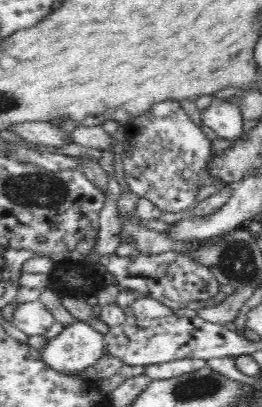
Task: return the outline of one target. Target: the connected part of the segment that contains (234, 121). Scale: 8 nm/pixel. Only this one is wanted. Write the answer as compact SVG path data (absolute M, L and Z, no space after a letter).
M213 98L211 105L201 110L201 119L202 124L215 131L219 138L231 140L242 136L242 111L225 99Z

